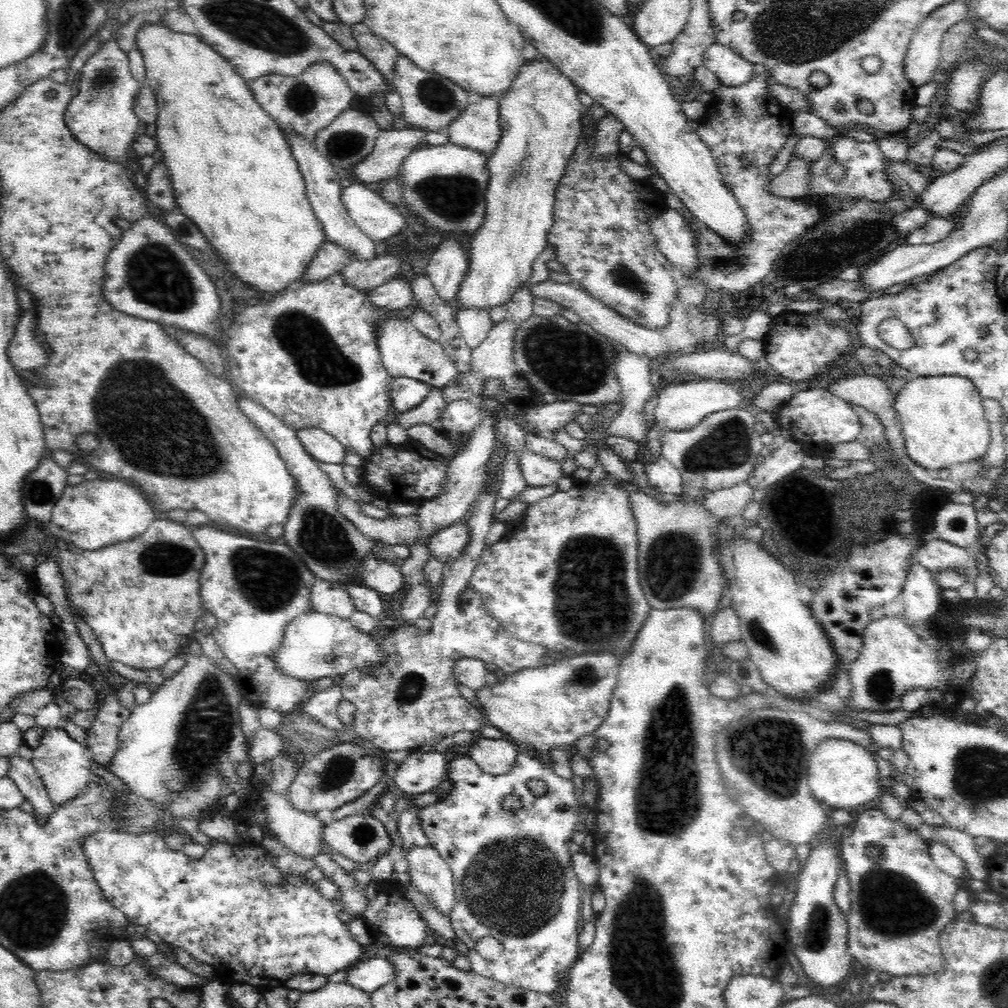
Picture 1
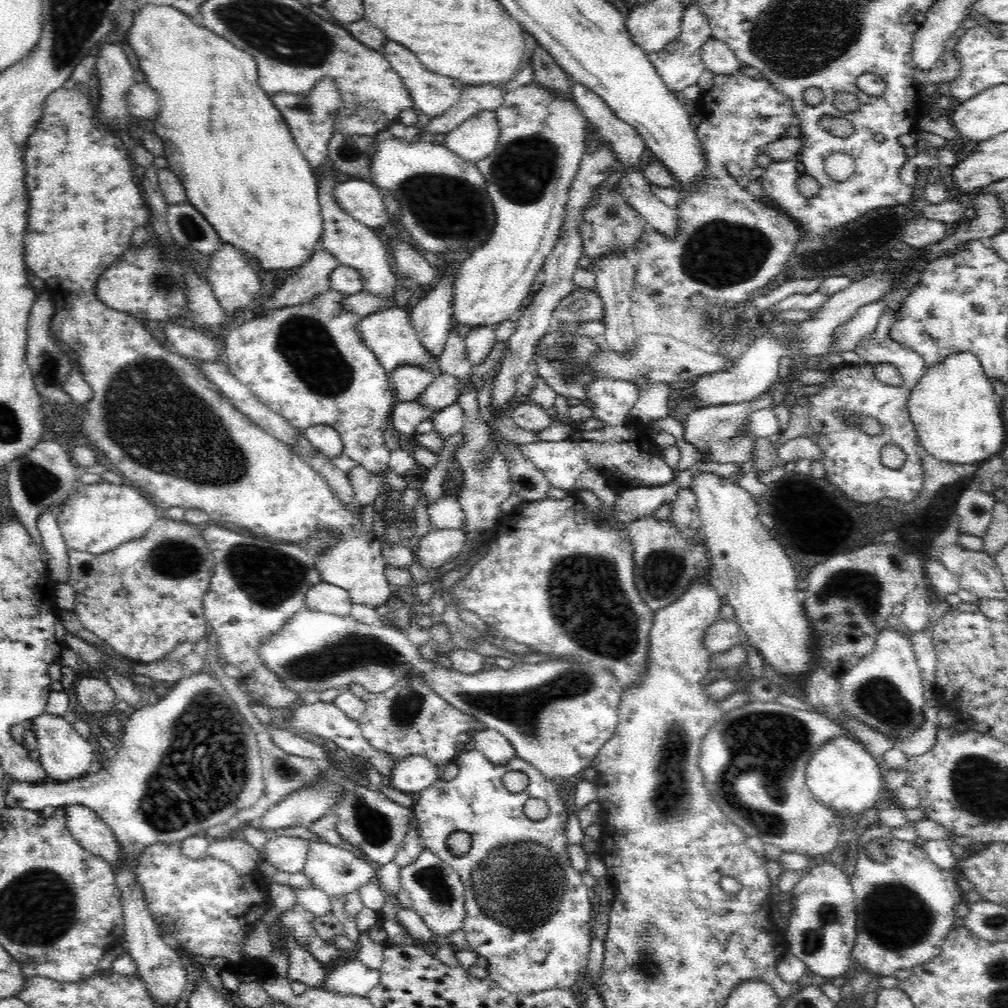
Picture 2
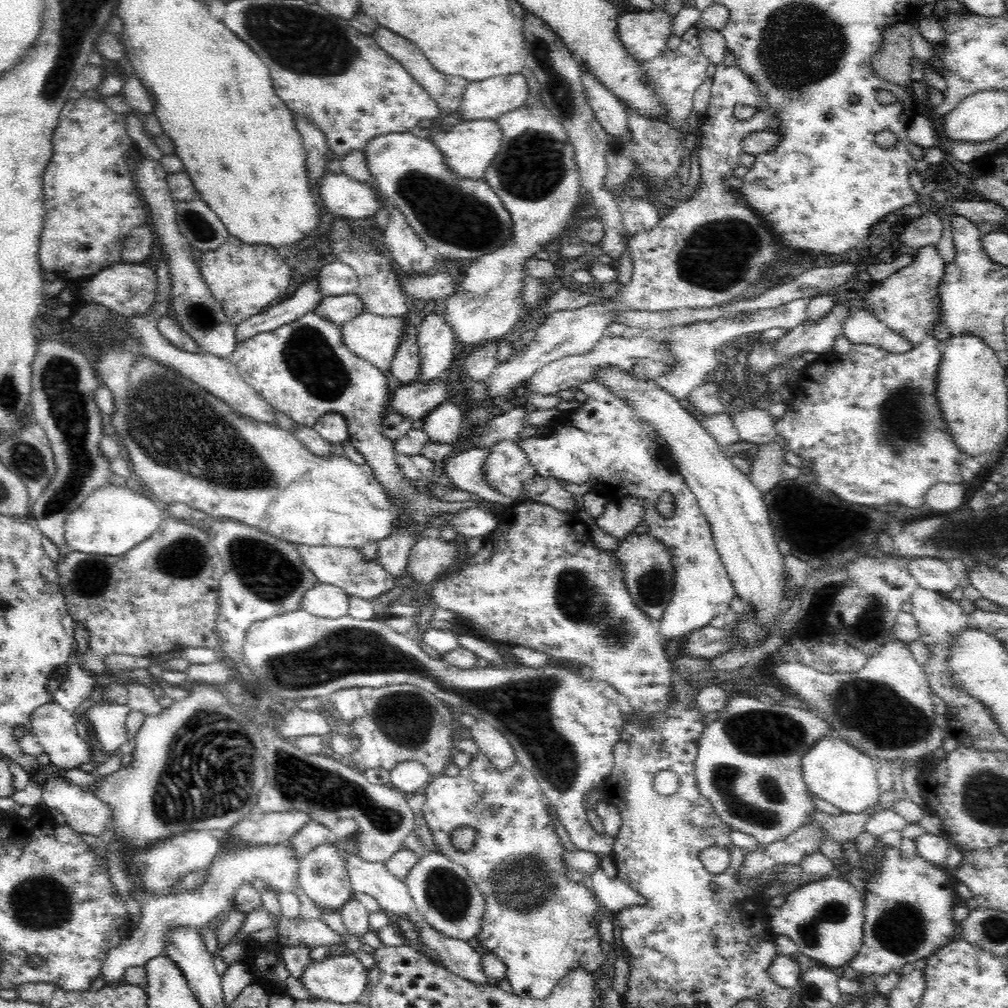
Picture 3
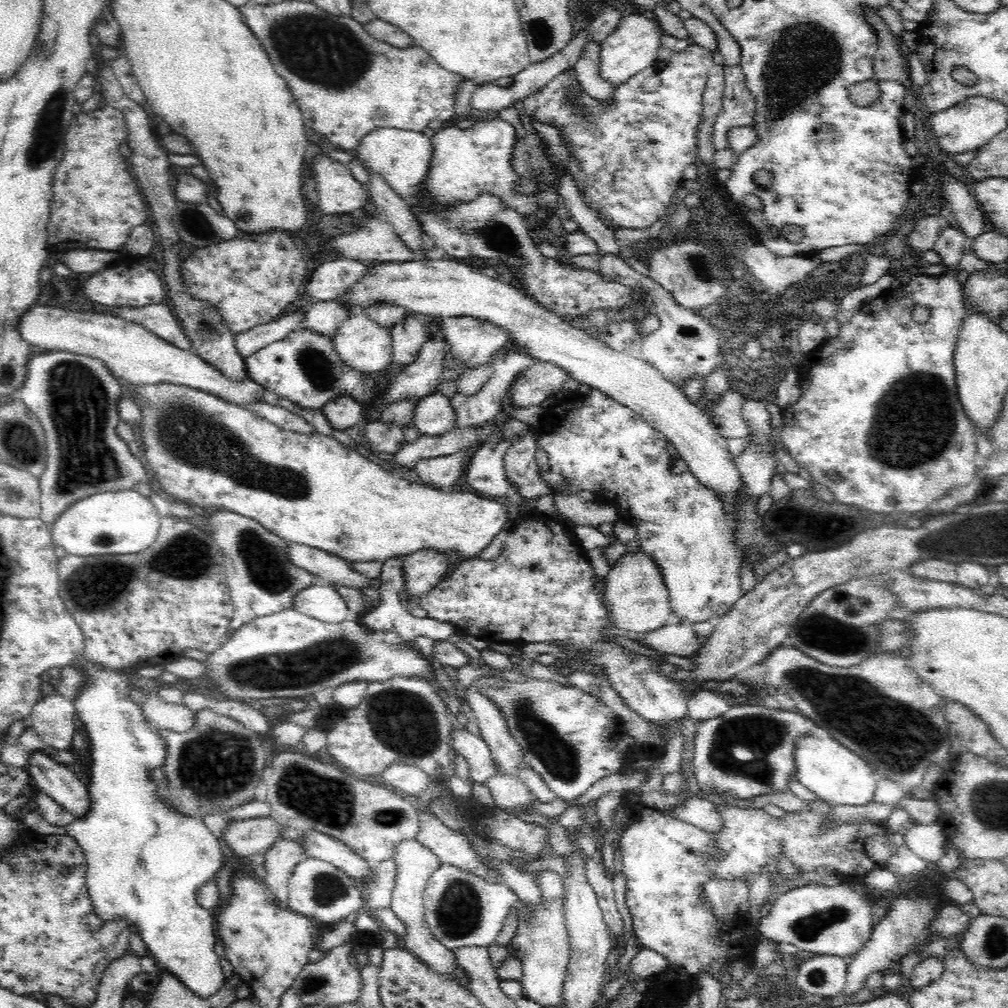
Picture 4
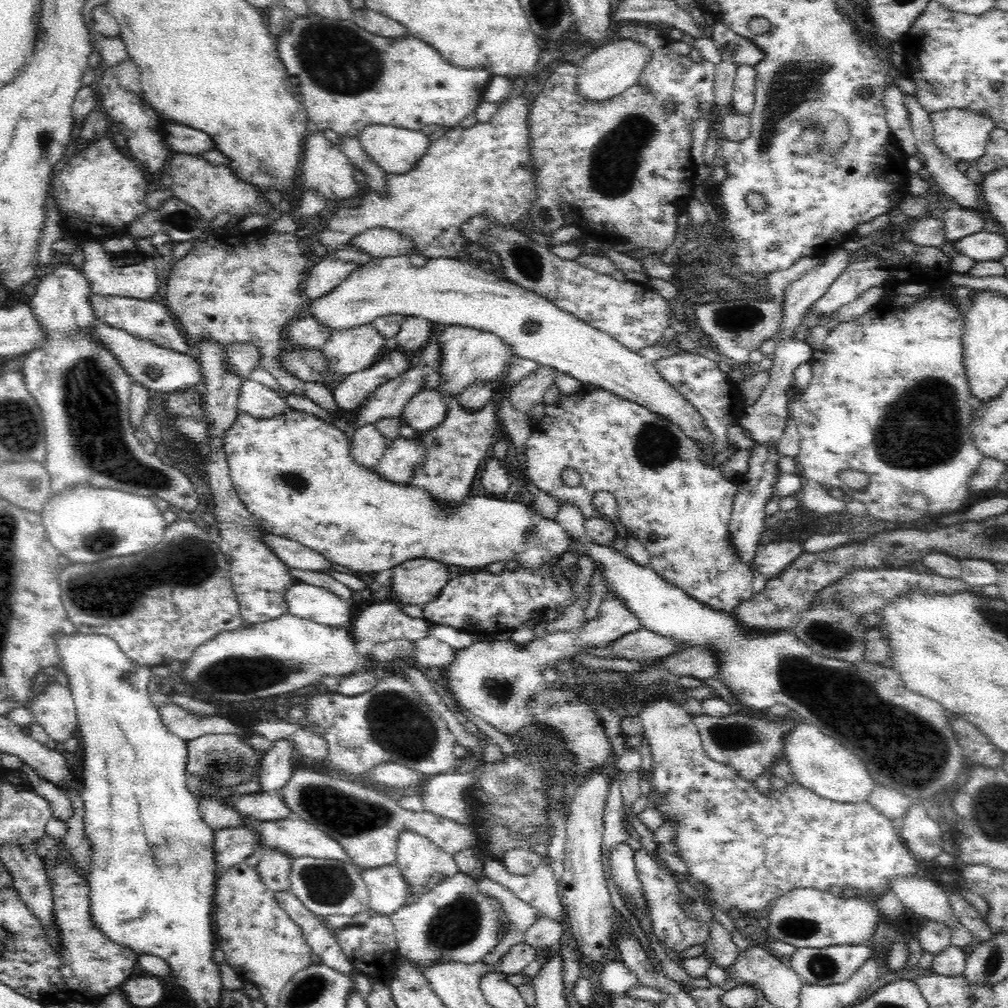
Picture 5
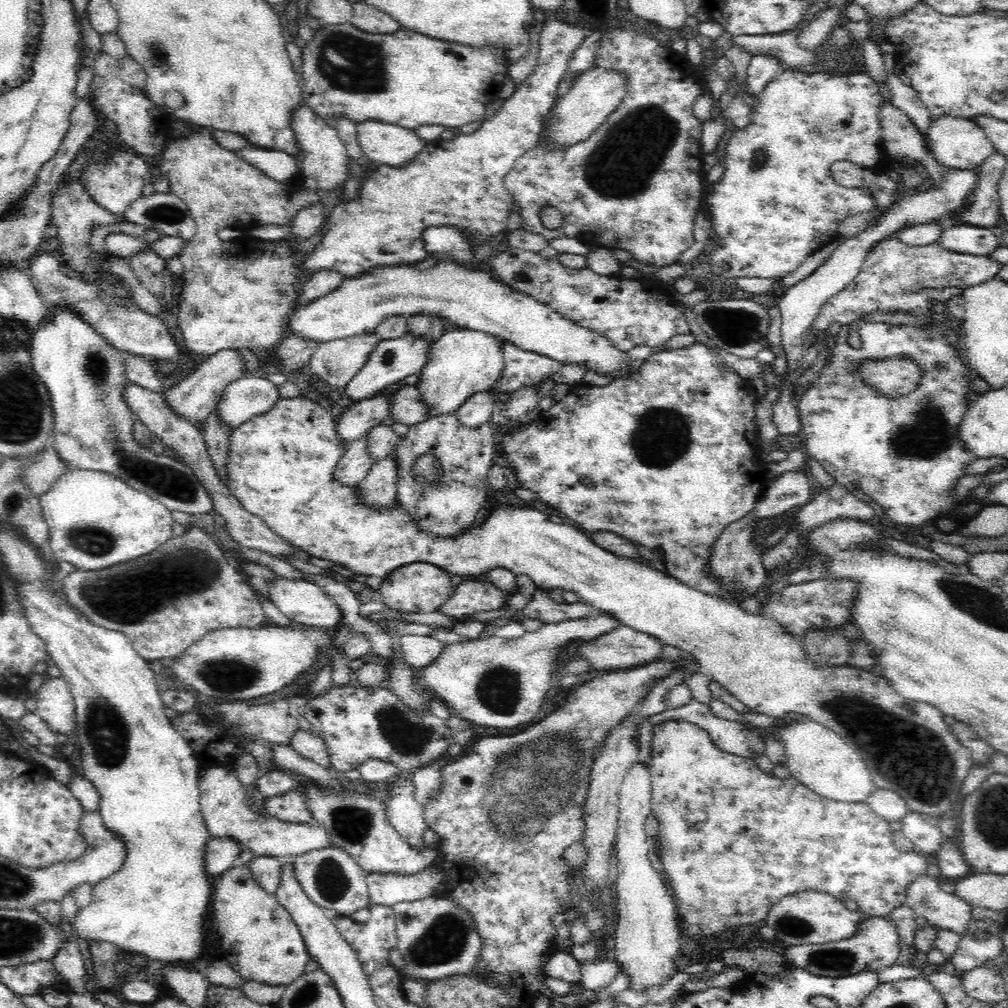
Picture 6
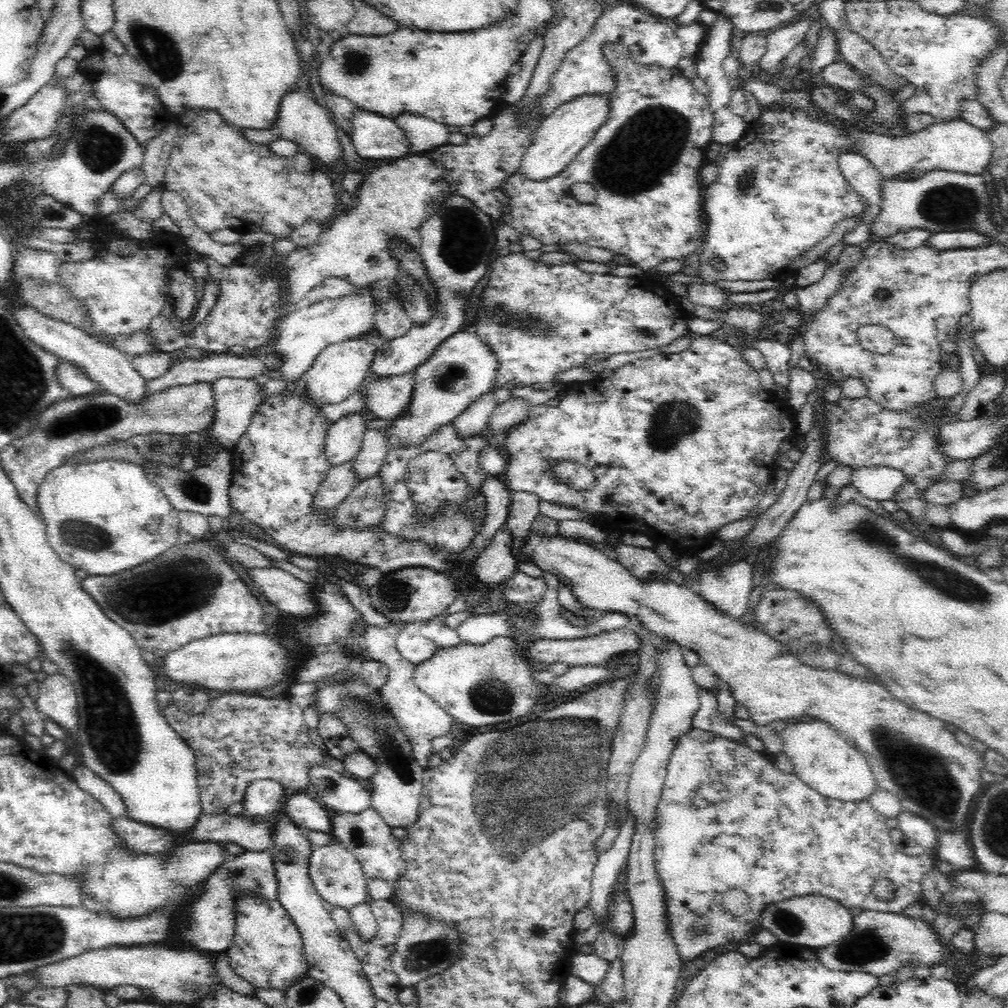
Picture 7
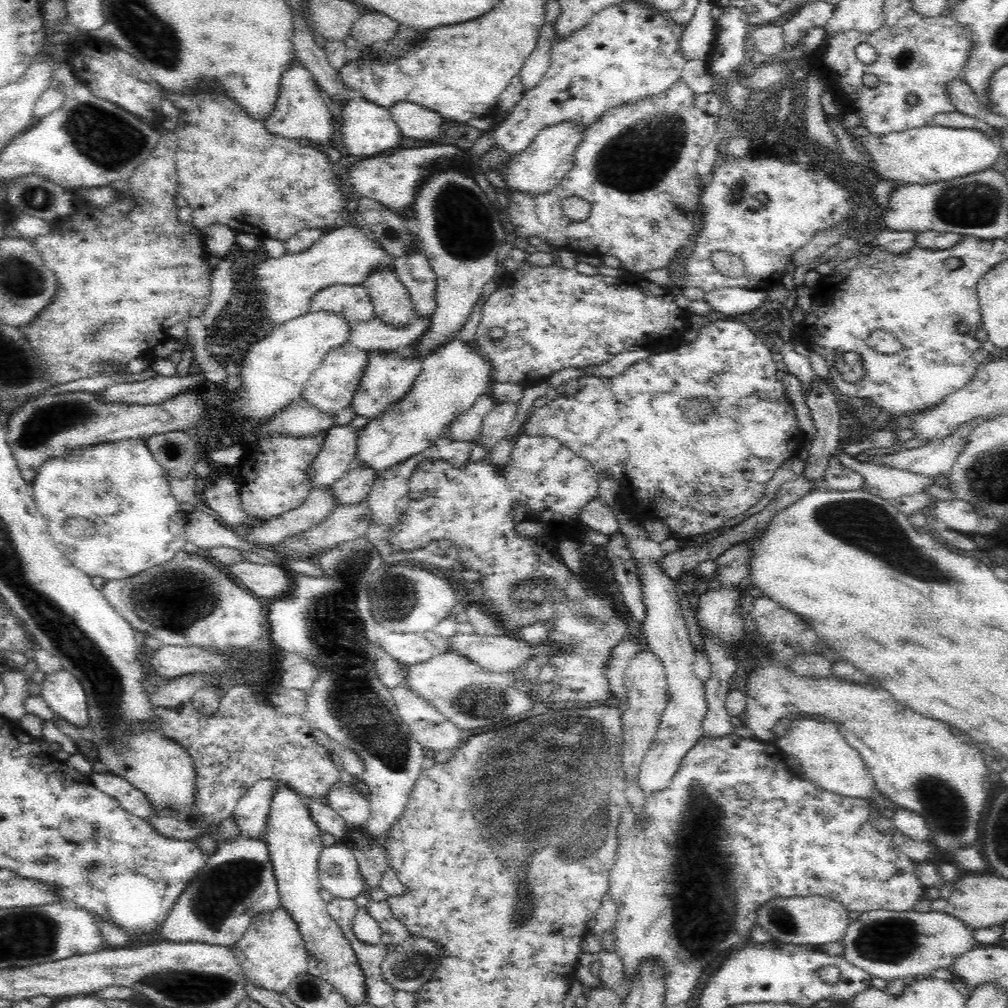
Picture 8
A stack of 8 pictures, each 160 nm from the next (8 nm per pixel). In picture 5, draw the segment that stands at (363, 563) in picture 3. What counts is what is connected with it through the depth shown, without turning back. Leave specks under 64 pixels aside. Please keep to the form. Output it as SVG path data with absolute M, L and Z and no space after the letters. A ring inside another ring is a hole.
M264 530L261 539L284 564L289 565L289 568L320 572L332 568L333 563L326 560L323 554L304 546L304 544L272 534L266 530Z

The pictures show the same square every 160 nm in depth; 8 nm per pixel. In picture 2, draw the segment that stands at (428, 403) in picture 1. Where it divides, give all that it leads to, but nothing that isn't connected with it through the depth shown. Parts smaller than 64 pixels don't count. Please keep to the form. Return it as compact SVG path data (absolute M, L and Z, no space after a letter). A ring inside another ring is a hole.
M399 402L393 406L391 414L391 425L396 432L402 436L413 436L416 434L416 426L425 420L432 420L436 411L428 409L424 405L412 402Z

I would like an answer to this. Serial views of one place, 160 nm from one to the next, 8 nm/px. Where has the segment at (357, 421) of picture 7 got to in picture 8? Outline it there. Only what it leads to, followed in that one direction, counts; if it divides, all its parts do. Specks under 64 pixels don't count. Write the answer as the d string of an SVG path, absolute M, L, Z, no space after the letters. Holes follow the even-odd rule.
M349 424L326 431L324 446L307 470L312 489L330 487L349 474L355 466L357 440L357 428Z

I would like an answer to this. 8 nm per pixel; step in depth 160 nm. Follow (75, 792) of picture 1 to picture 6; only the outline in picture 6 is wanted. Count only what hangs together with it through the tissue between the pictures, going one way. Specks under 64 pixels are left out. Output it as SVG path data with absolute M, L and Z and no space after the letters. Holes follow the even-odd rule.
M64 677L45 680L36 692L35 713L57 734L71 734L77 727L75 700Z

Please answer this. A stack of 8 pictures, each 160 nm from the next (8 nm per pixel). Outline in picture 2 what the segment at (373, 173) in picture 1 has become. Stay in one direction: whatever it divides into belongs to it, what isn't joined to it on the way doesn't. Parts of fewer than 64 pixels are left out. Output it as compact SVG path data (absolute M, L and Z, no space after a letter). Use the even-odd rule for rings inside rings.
M492 83L465 85L458 102L446 112L434 117L420 136L420 140L431 140L436 133L447 133L458 128L480 110L496 110L502 106L506 92L514 84L494 85Z

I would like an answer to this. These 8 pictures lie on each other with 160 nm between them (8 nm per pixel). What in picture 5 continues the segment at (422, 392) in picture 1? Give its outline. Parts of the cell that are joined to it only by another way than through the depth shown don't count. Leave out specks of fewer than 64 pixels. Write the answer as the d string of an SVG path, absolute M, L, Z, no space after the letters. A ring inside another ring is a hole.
M408 315L401 324L400 332L396 334L397 346L399 350L409 354L420 353L436 329L437 326L431 321Z

